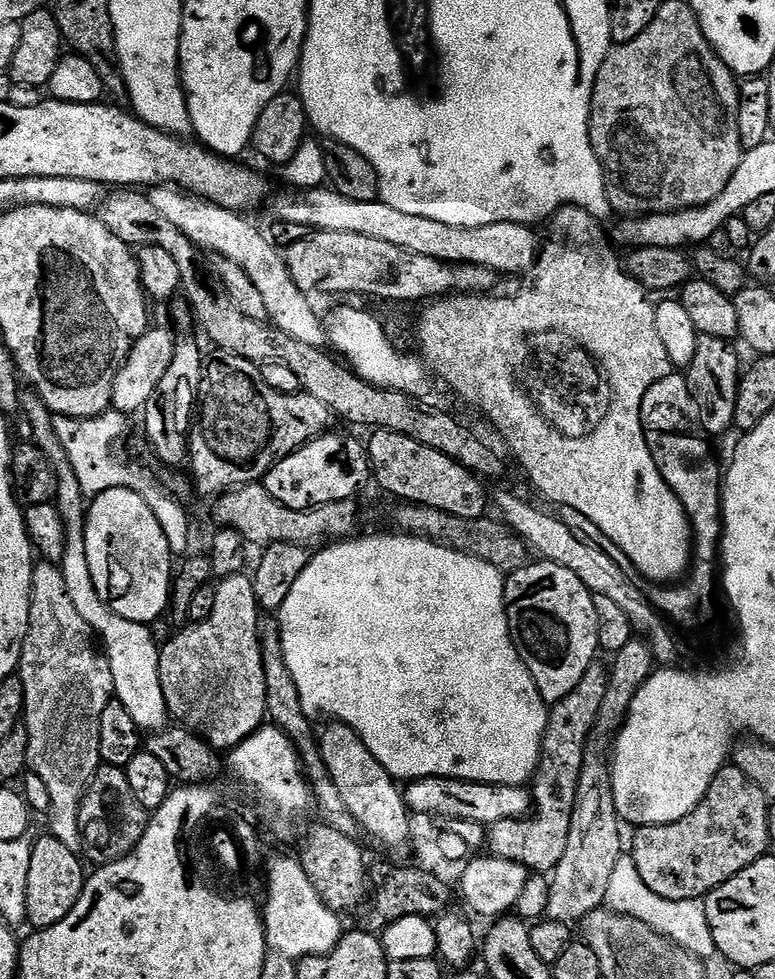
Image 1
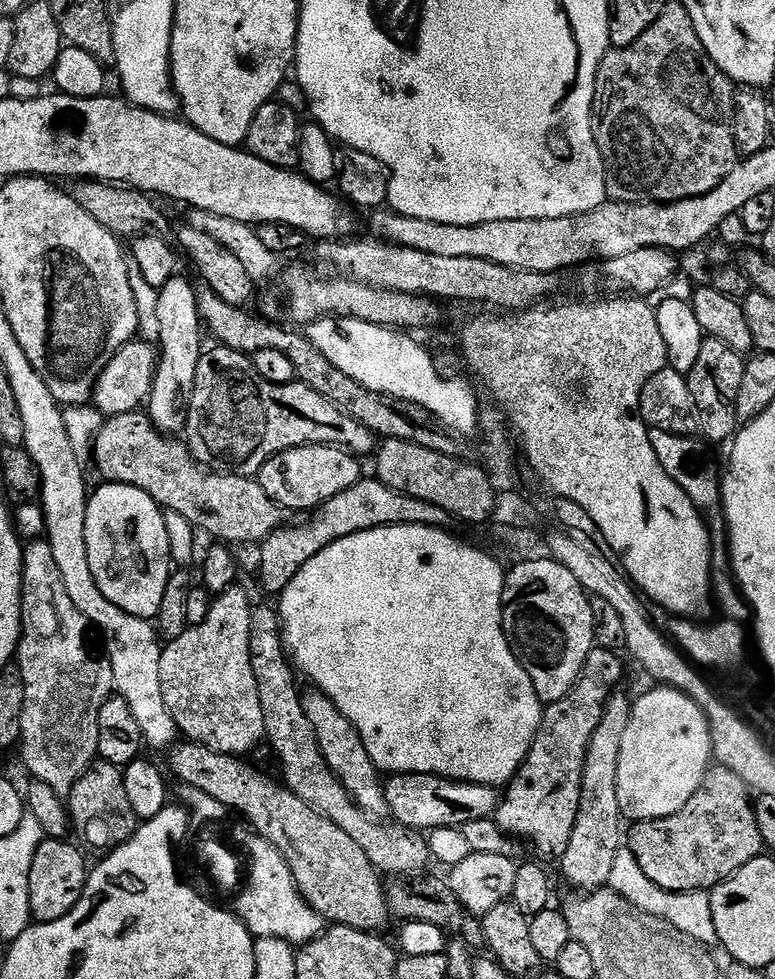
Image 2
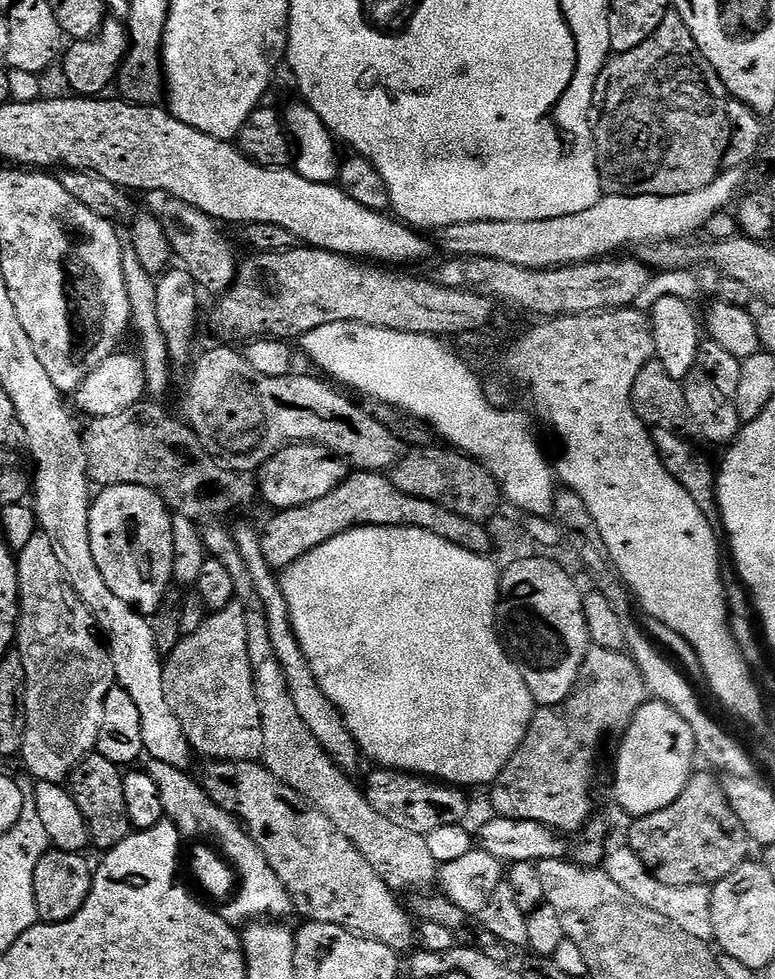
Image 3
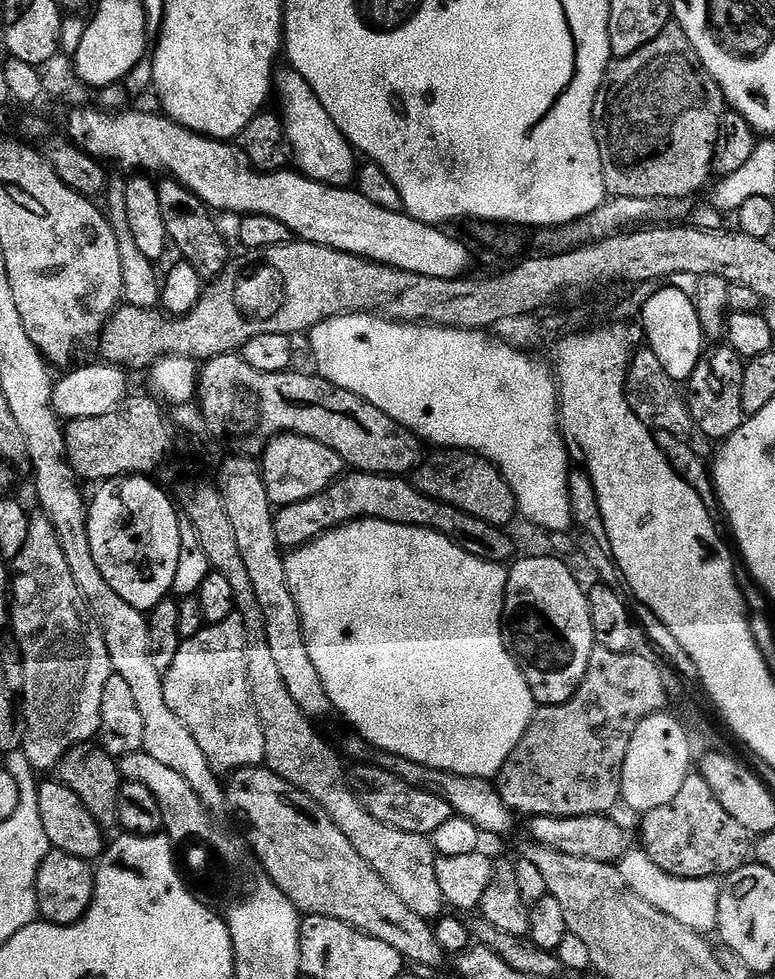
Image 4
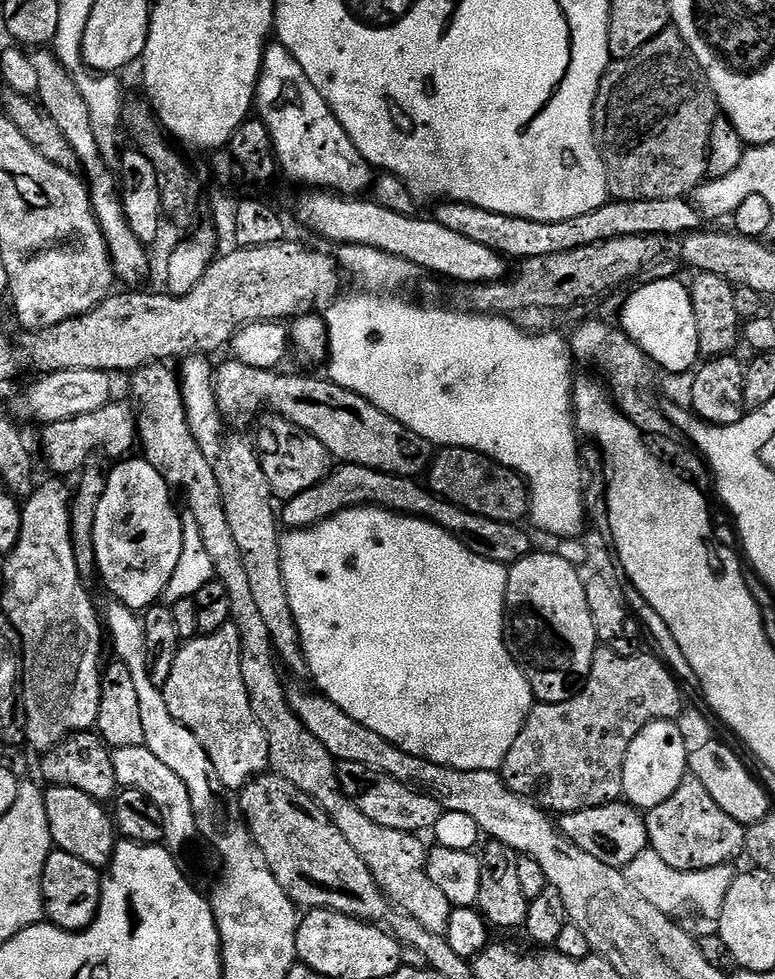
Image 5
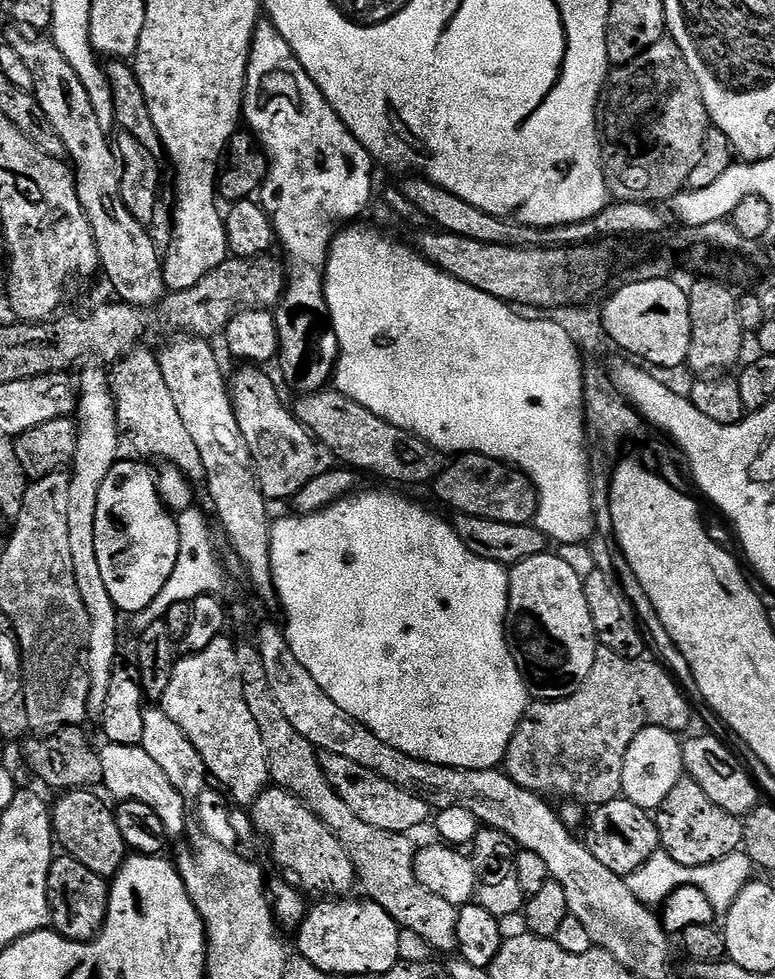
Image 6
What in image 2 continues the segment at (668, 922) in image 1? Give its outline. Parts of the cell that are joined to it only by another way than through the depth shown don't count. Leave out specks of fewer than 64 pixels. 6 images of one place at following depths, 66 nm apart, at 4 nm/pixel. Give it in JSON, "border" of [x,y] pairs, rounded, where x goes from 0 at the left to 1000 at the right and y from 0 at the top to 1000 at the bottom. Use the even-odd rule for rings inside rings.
{"border":[[[809,864],[801,865],[797,876],[792,876],[792,886],[787,888],[783,906],[796,911],[823,930],[854,938],[880,954],[885,954],[893,960],[899,960],[902,964],[919,966],[925,963],[915,912],[866,911],[854,909],[854,905],[844,905],[844,901],[839,901],[839,897],[834,897],[834,893],[828,893],[828,885],[823,885],[823,876],[818,876],[818,872]]]}

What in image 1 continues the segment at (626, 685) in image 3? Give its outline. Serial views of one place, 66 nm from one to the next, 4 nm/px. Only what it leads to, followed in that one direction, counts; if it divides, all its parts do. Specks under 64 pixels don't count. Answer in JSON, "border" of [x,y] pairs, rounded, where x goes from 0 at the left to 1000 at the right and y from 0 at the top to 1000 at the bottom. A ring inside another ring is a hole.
{"border":[[[770,676],[751,688],[751,697],[711,720],[702,757],[697,763],[697,777],[684,798],[684,812],[689,818],[689,835],[670,838],[645,838],[627,850],[627,866],[634,873],[668,880],[686,893],[711,893],[725,880],[730,856],[735,852],[735,836],[743,822],[746,795],[751,787],[755,763],[768,745],[777,713],[782,713],[786,683]]]}

